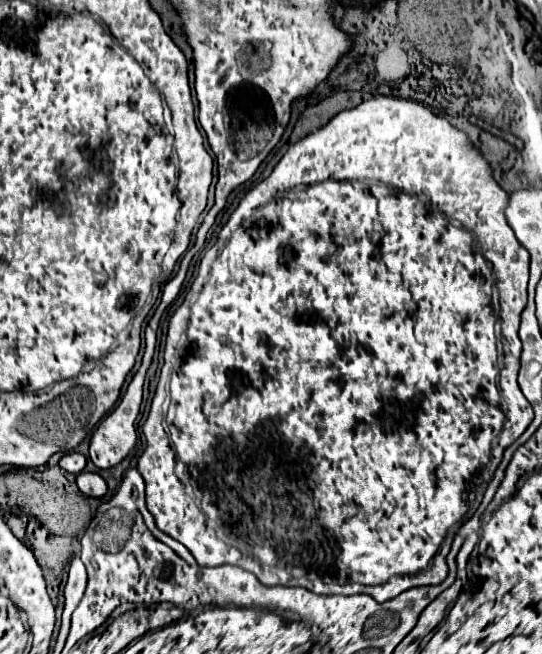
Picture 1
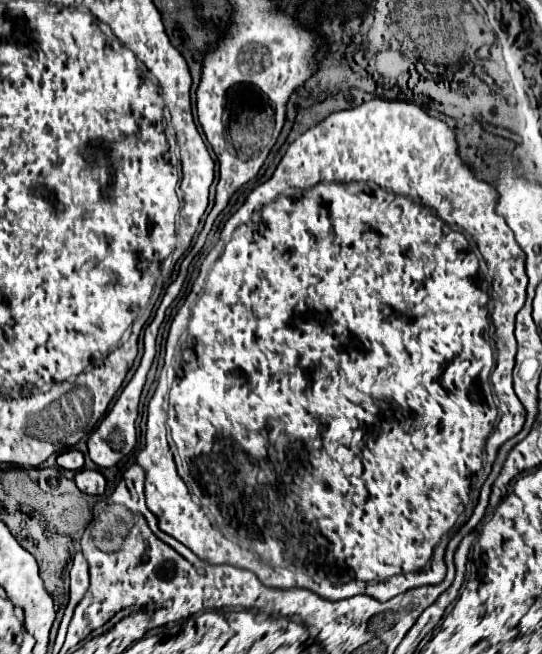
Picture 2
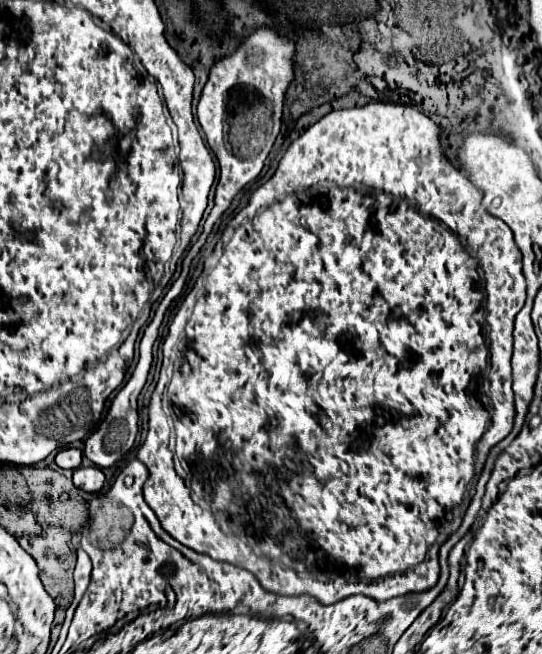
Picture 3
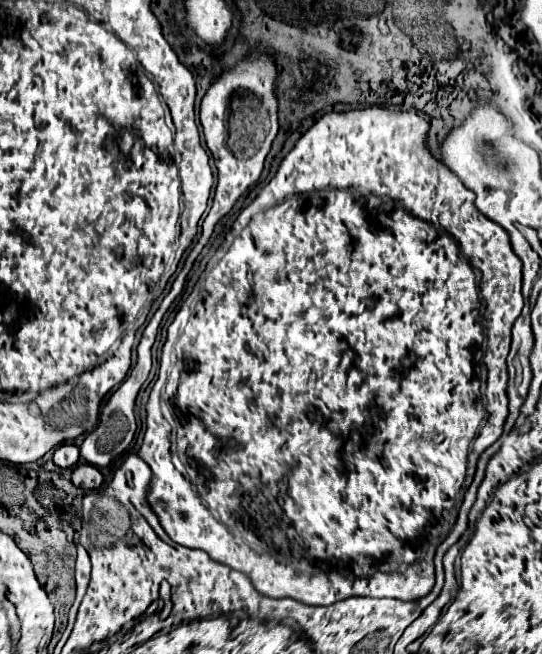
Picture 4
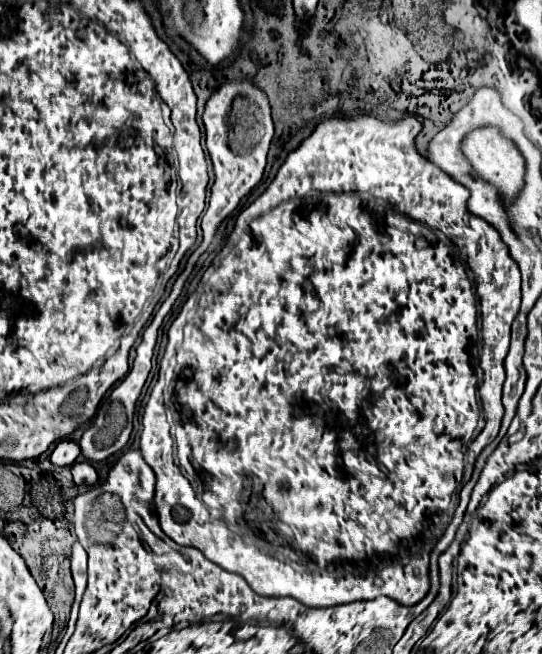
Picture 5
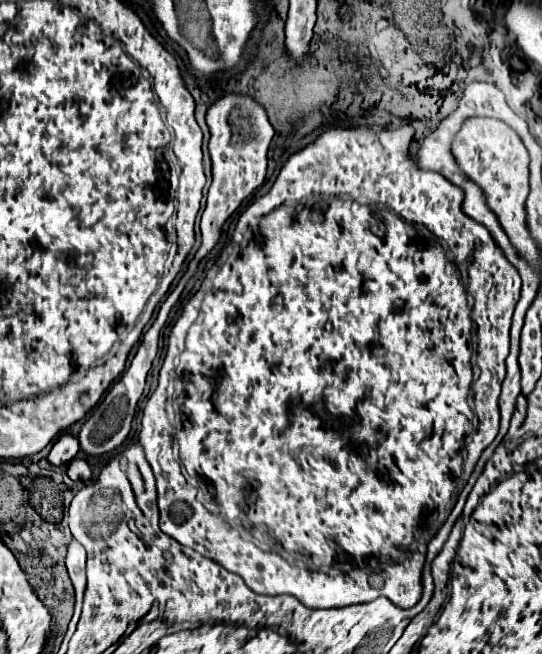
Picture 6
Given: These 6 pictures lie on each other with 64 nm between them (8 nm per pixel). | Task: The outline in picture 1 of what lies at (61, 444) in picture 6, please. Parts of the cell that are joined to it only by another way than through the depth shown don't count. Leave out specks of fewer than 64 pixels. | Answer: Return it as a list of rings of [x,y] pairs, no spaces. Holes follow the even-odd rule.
[[[68,452],[60,458],[60,468],[72,474],[80,474],[86,466],[86,458],[80,452]]]

